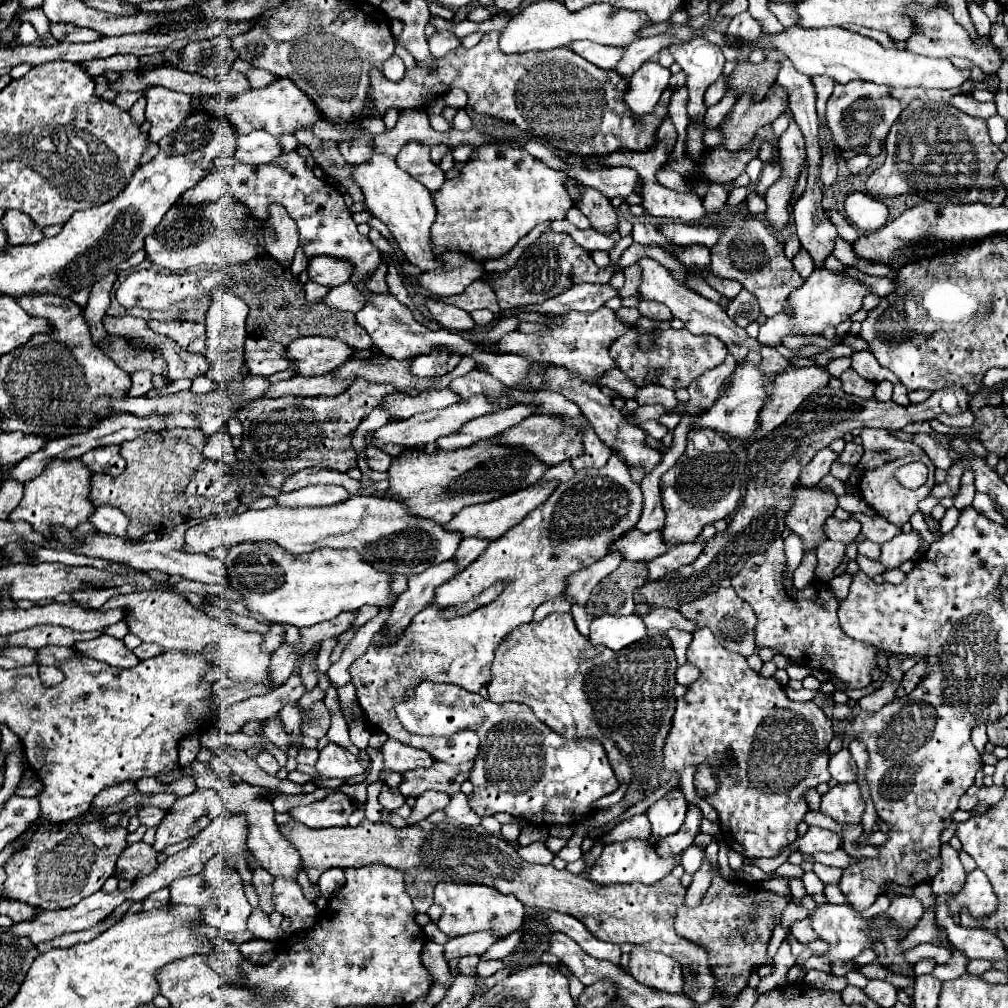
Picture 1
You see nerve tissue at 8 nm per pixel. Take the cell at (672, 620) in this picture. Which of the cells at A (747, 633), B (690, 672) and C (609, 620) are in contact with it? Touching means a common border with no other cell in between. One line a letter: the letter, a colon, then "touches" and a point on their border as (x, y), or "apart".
A: touches (688, 618)
B: apart
C: touches (645, 624)

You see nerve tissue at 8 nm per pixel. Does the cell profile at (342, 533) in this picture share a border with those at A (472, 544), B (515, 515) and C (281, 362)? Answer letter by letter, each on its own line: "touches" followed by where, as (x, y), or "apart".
A: touches (458, 547)
B: touches (454, 530)
C: apart

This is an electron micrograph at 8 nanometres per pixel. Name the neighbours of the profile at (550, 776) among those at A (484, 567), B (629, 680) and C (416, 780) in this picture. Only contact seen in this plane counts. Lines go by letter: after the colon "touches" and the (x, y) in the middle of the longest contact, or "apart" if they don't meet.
A: touches (439, 735)
B: touches (560, 734)
C: touches (470, 770)

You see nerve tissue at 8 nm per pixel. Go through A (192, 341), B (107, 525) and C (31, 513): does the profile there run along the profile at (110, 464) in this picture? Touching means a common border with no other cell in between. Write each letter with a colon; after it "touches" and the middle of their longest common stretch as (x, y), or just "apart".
A: apart
B: apart
C: touches (86, 465)

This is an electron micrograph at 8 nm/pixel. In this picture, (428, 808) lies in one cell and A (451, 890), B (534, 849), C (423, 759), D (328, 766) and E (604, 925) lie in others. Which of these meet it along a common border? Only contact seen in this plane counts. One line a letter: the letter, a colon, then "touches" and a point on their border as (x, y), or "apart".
A: apart
B: apart
C: apart
D: apart
E: touches (417, 821)

